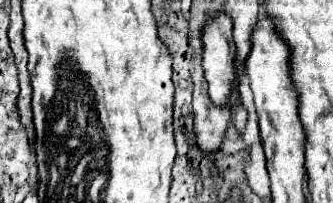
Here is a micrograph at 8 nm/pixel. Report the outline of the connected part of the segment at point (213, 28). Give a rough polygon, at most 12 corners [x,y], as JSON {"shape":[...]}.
{"shape":[[231,18],[203,32],[209,96],[225,104],[233,84]]}

